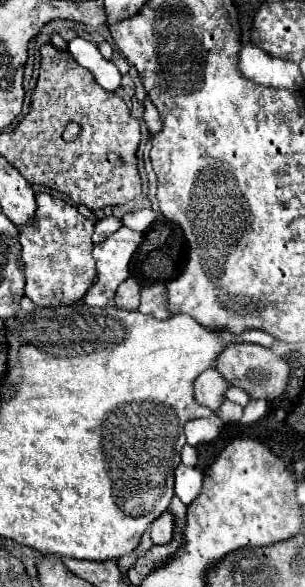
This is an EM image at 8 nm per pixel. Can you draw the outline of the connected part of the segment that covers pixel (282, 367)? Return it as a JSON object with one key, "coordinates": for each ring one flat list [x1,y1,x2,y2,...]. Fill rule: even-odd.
{"coordinates":[[233,343,229,345,215,361,215,369,225,377,227,383,243,389,245,393,249,393,251,399,277,399,283,391,279,391,279,385,275,385,275,381,285,381,289,379,289,365,277,357,271,349,267,347,259,347,253,343]]}

